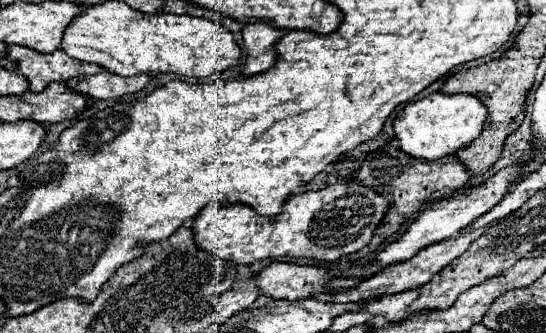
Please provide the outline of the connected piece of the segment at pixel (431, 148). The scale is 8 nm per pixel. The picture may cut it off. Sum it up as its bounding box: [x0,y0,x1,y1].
[394,92,488,160]

